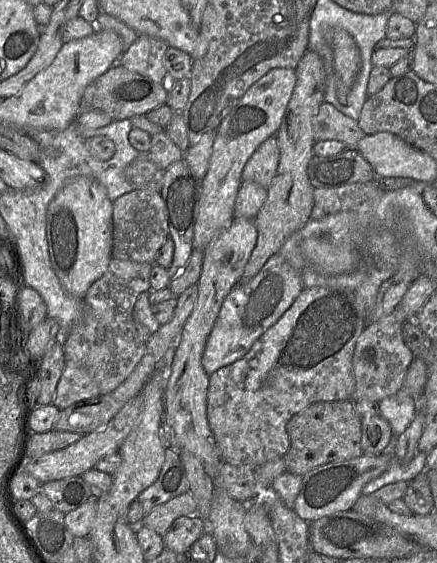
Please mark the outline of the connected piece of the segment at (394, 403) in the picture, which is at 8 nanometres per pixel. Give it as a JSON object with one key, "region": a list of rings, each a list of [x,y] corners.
{"region":[[[399,390],[378,403],[379,415],[391,426],[392,436],[399,437],[409,426],[415,416],[413,398]]]}

